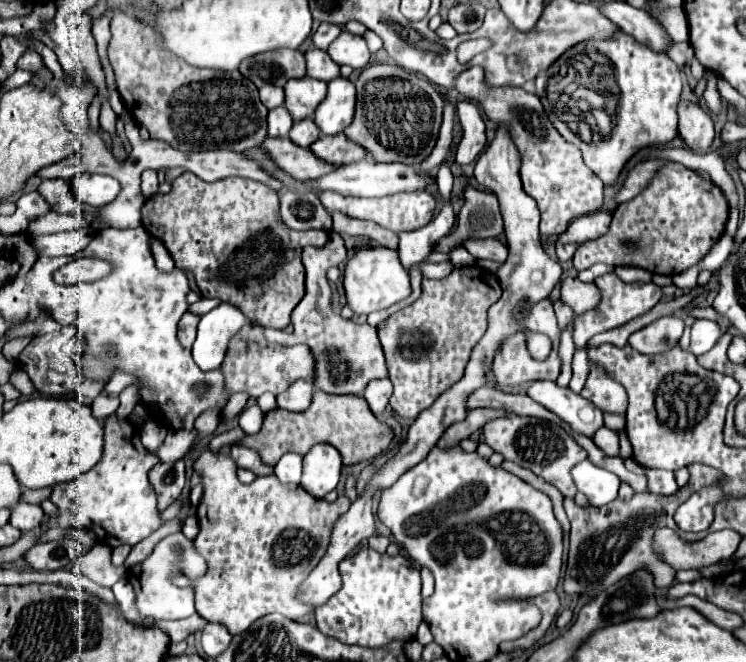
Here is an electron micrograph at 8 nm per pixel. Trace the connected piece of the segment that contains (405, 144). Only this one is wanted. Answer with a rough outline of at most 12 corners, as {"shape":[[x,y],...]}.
{"shape":[[368,65],[344,135],[378,163],[420,167],[444,99],[420,75]]}

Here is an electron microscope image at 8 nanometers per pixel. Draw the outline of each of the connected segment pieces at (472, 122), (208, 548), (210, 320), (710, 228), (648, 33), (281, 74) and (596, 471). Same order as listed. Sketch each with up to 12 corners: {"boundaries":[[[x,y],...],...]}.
{"boundaries":[[[458,103],[464,137],[456,151],[458,165],[470,165],[486,147],[480,109]],[[194,461],[196,611],[232,635],[312,613],[334,503],[276,475]],[[220,303],[200,317],[192,357],[202,371],[218,369],[230,337],[250,323]],[[666,163],[582,243],[594,263],[676,275],[722,235],[728,199]],[[624,1],[600,11],[636,41],[666,51],[664,29]],[[274,49],[244,59],[240,73],[256,87],[284,87],[306,75],[296,49]],[[588,459],[570,473],[590,505],[616,499],[620,479]]]}

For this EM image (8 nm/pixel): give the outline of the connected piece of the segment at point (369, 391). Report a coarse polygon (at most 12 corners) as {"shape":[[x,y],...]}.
{"shape":[[390,379],[366,387],[366,401],[374,415],[382,415],[392,395]]}

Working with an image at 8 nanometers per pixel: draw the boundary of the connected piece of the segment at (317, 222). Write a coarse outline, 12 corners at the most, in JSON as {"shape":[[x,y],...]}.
{"shape":[[282,191],[290,229],[330,231],[332,217],[316,193]]}

